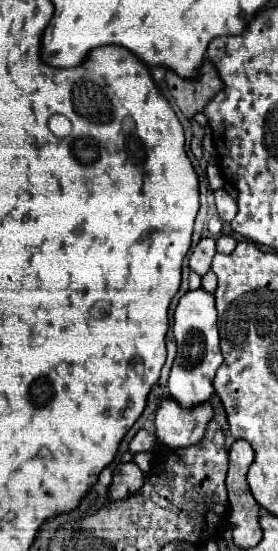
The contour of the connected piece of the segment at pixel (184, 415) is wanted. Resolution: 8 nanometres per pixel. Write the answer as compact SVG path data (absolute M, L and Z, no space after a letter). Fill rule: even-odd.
M164 396L156 408L156 436L160 442L180 448L200 442L204 428L212 418L210 402L196 404L192 408L180 408L176 400Z

